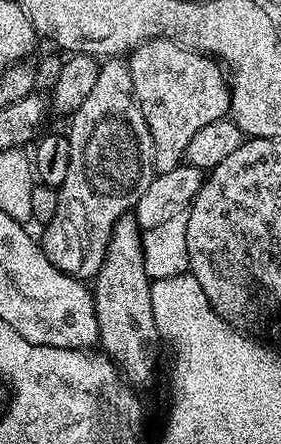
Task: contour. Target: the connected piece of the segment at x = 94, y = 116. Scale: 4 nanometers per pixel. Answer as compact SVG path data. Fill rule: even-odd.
M107 58L99 65L97 82L85 102L70 117L71 153L69 154L69 174L58 188L59 201L57 214L42 229L41 243L43 251L51 258L53 266L65 274L84 282L90 281L101 270L109 246L113 226L128 215L139 203L157 175L155 170L155 143L149 134L145 118L135 103L131 89L131 75L126 63L119 58Z

